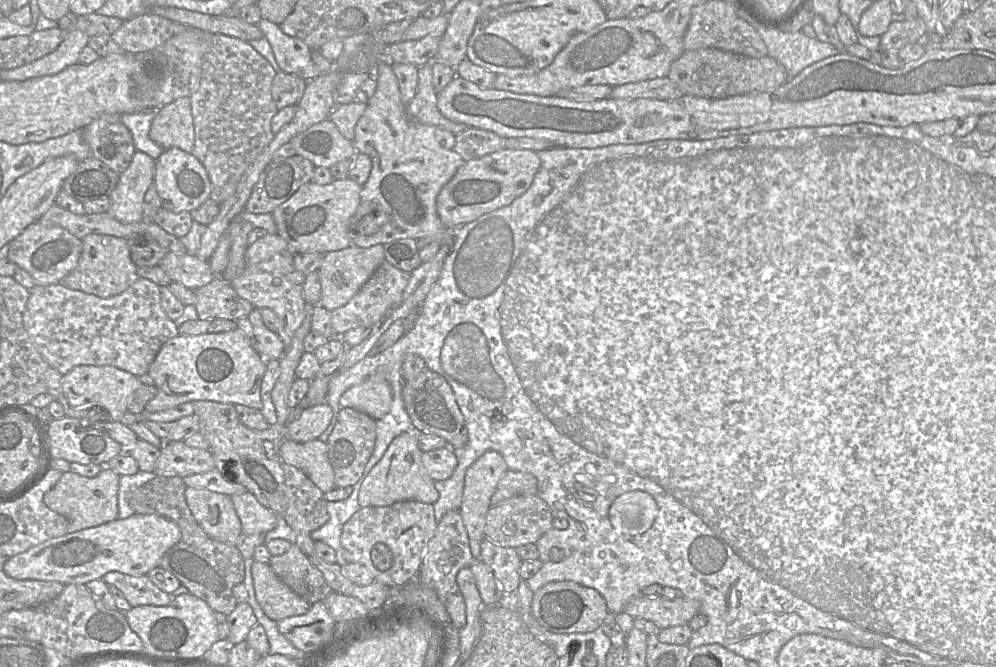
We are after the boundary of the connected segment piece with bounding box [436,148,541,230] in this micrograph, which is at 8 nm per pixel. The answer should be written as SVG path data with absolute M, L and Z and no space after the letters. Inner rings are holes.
M508 148L465 162L437 196L437 212L442 223L455 230L486 213L509 205L529 189L540 165L535 151Z

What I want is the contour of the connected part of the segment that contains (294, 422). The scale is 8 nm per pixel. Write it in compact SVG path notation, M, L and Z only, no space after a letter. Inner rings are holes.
M327 403L309 407L290 419L286 437L299 443L318 439L329 426L332 416L332 408Z

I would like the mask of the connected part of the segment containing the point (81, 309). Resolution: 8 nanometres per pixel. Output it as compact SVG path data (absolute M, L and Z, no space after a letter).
M139 277L132 285L120 294L109 298L101 298L92 294L87 294L79 290L73 290L62 283L51 285L34 285L29 290L29 298L23 312L23 324L29 337L40 352L44 360L62 375L68 373L73 367L78 365L93 366L115 366L136 376L147 374L154 358L161 346L169 339L179 335L179 327L175 321L170 319L161 306L160 287L149 279Z

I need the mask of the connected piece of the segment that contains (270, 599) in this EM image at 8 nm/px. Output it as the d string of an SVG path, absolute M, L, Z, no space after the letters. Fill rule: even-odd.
M254 561L251 571L256 600L268 618L278 622L309 611L311 605L281 581L269 563Z

